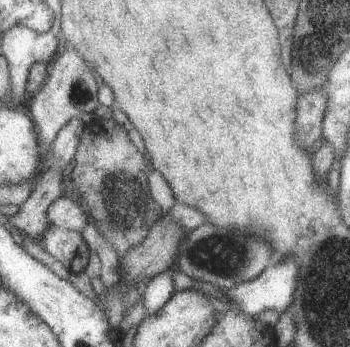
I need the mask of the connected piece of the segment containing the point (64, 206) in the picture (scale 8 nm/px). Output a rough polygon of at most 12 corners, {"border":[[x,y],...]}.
{"border":[[58,198],[48,210],[51,225],[82,232],[91,222],[80,200]]}

